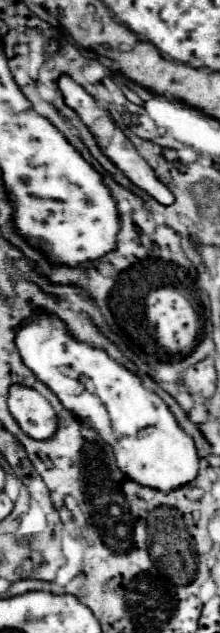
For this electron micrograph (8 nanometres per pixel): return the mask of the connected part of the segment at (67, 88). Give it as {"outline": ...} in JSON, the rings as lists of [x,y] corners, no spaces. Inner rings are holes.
{"outline":[[[62,75],[58,81],[60,93],[64,97],[64,103],[76,111],[76,115],[82,119],[82,123],[92,131],[96,121],[100,117],[106,117],[108,113],[104,109],[98,107],[98,103],[94,101],[92,95],[88,95],[84,91],[84,87],[80,87],[76,81],[72,81],[68,75]]]}

